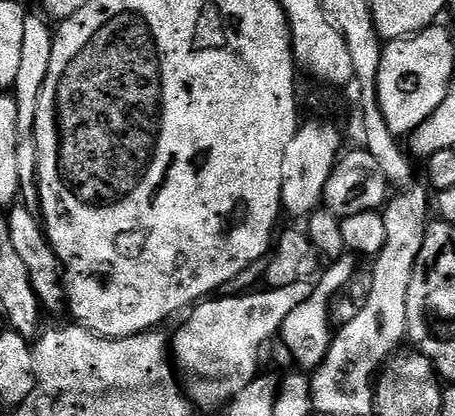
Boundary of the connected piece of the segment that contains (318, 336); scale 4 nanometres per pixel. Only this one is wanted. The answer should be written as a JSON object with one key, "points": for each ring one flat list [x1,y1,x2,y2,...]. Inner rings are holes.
{"points":[[345,252,331,262,332,266,315,282,315,289,310,299,294,307,281,325,279,340,284,340,290,356,296,360,295,368,300,371,314,371,326,359,334,338,332,327,332,300,356,277,356,268,362,264,355,253]]}

